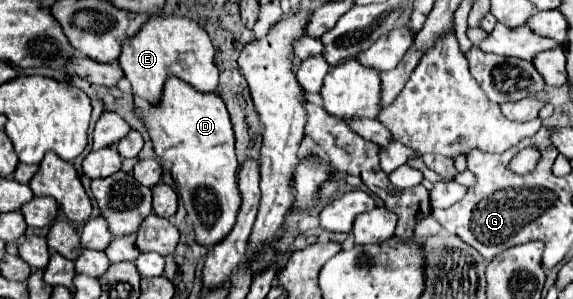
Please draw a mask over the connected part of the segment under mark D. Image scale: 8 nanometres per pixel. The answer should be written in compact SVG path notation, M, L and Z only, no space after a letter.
M168 79L160 105L148 111L136 109L146 121L154 151L162 161L172 163L172 179L182 197L184 209L194 225L196 243L214 247L234 227L240 211L238 159L234 153L234 131L224 101L214 93L200 93L180 79Z

